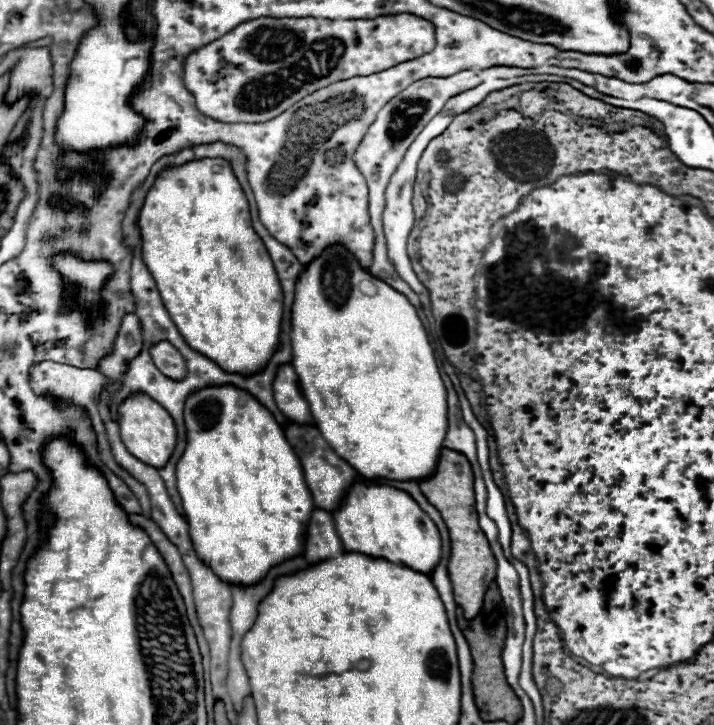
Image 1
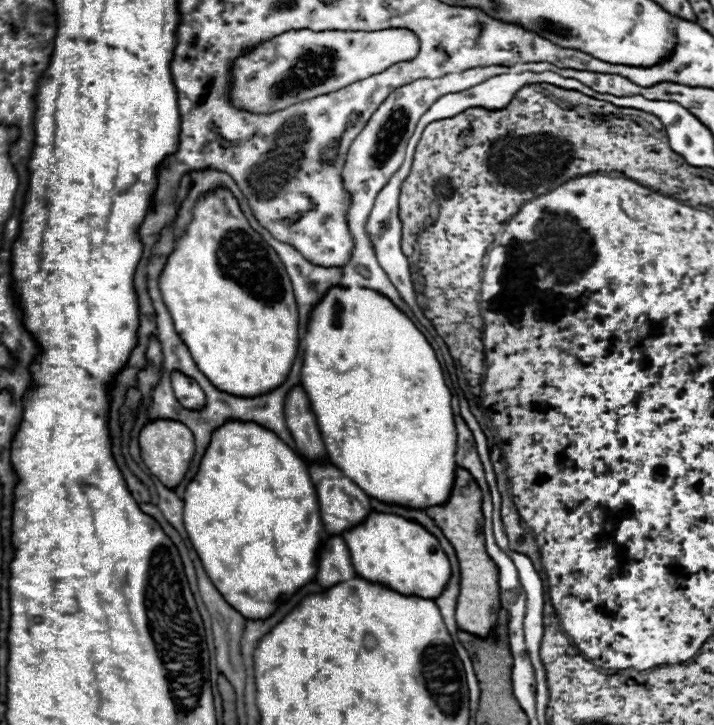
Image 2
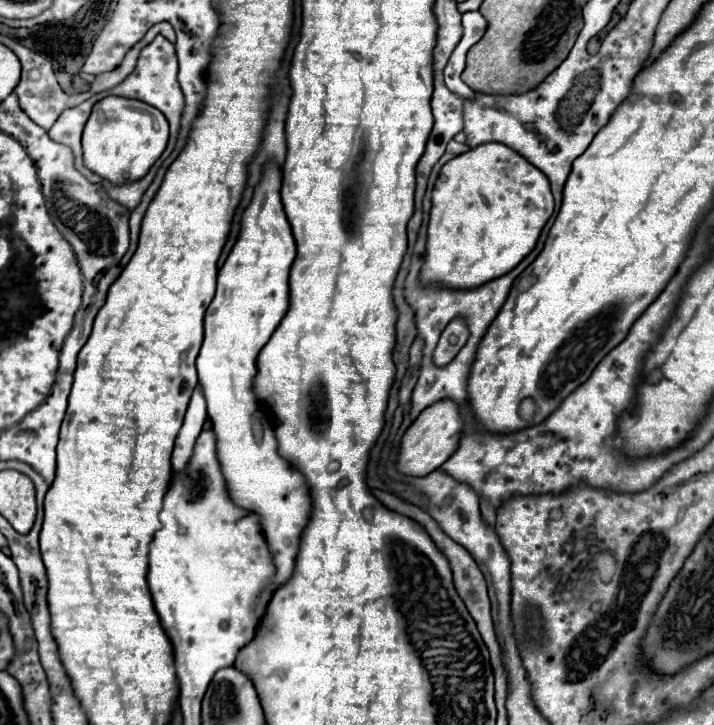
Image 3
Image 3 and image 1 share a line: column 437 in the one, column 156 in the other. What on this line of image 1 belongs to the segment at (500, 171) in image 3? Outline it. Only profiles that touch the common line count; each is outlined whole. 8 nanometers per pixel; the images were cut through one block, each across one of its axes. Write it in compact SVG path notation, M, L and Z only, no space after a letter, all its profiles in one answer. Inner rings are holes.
M204 158L164 170L146 196L138 224L142 228L144 264L152 270L162 302L184 342L192 350L208 354L224 370L244 370L244 374L264 370L280 342L284 294L272 258L268 258L264 242L252 228L248 200L230 164L222 158Z

